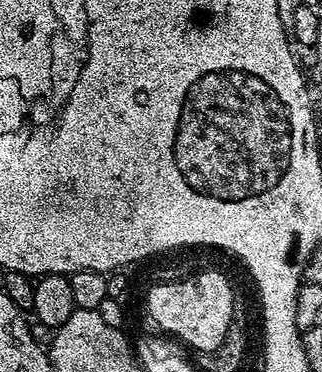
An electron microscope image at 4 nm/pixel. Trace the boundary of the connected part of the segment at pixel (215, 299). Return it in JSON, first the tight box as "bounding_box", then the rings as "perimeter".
{"bounding_box":[145,269,235,353],"perimeter":[[[213,269],[182,281],[161,281],[151,286],[145,297],[145,309],[162,334],[176,339],[182,346],[190,345],[197,353],[215,351],[215,347],[223,343],[227,331],[235,325],[233,289],[228,279]]]}

